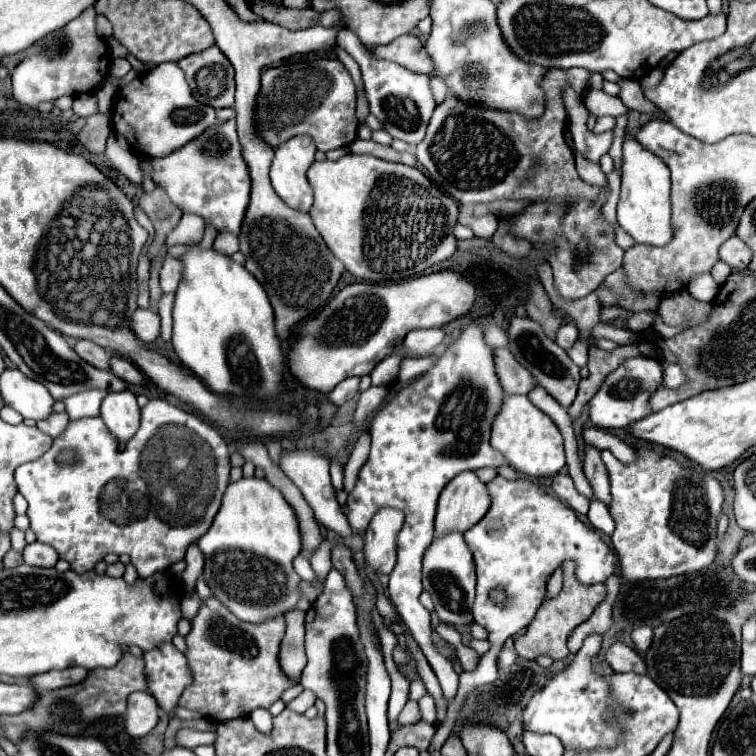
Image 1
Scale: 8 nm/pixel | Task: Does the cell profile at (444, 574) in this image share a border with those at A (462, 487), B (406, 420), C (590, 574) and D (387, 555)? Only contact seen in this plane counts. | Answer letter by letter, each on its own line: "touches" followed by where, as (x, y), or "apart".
A: touches (449, 533)
B: touches (422, 565)
C: touches (475, 573)
D: apart

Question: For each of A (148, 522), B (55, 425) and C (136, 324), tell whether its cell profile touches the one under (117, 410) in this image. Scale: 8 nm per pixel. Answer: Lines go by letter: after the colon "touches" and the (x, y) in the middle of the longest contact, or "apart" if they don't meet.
A: touches (115, 436)
B: apart
C: apart

